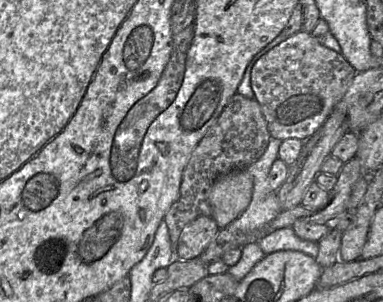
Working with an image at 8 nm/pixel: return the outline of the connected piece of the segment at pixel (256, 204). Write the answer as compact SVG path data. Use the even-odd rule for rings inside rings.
M270 138L263 155L248 166L246 170L257 177L253 185L253 196L248 208L226 229L229 231L252 231L262 228L276 218L283 210L280 206L277 191L270 188L268 175L273 162L278 158L278 150L282 140Z

